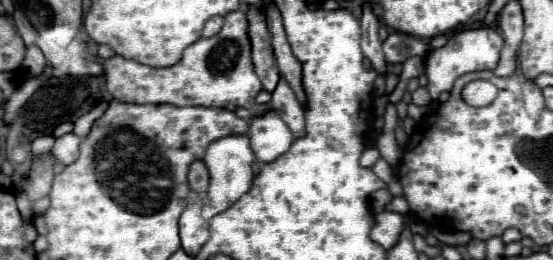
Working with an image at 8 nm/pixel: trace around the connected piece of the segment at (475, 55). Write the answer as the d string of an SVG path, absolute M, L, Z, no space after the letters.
M480 27L478 29L471 29L471 31L459 31L455 33L445 47L441 49L433 49L425 63L427 63L427 79L429 79L429 85L427 85L427 91L431 95L431 99L437 99L443 91L451 91L455 79L459 75L465 75L465 73L473 73L473 71L491 71L497 67L499 63L499 55L501 55L501 49L503 49L503 37L495 31L492 27Z

